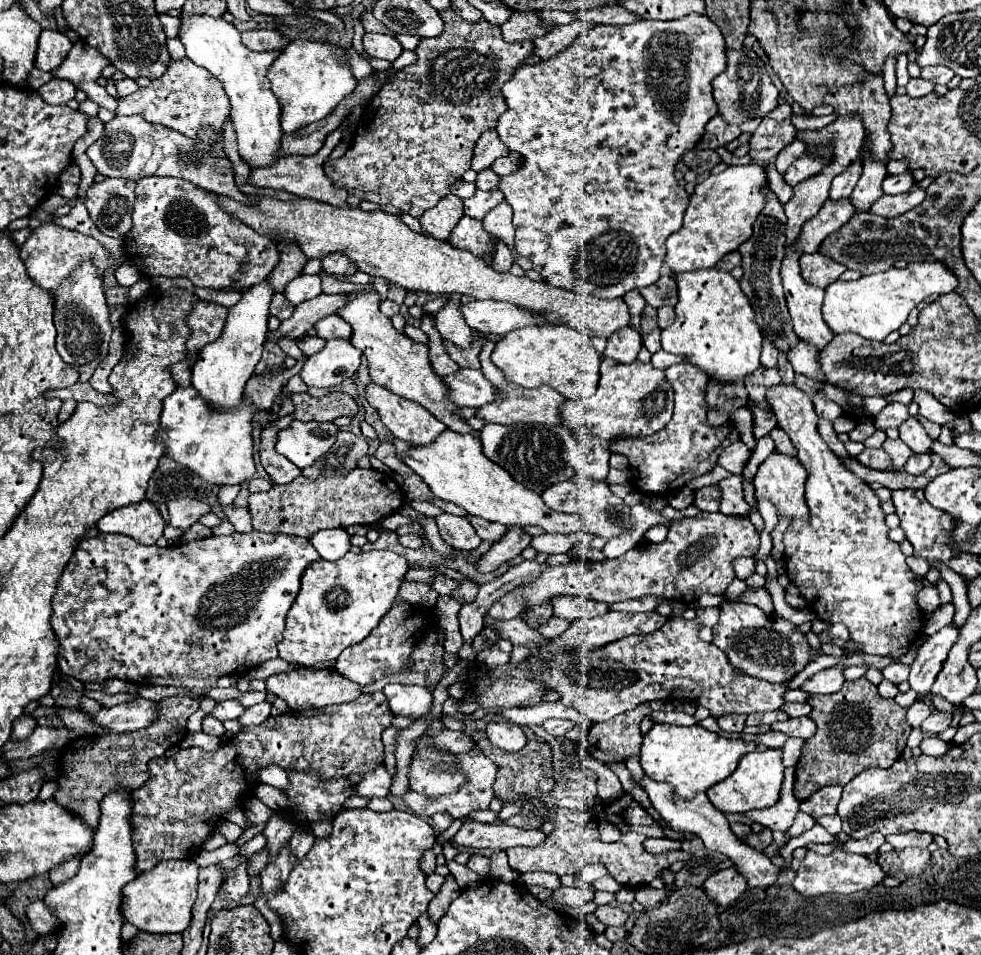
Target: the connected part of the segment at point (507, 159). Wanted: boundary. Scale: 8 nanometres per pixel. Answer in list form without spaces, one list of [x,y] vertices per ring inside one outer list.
[[[508,152],[508,156],[502,156],[502,158],[498,158],[498,162],[494,162],[492,170],[494,170],[498,176],[506,176],[506,174],[518,170],[520,162],[522,162],[522,156],[520,156],[520,154]]]

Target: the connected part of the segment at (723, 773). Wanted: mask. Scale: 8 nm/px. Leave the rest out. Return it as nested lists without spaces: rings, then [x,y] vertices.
[[[654,724],[644,734],[640,764],[650,778],[654,778],[656,782],[670,784],[672,794],[676,798],[690,800],[698,792],[704,792],[710,786],[728,778],[736,770],[738,760],[752,750],[756,750],[754,742],[744,742],[742,738],[724,738],[716,732],[702,728],[700,724],[694,724],[690,728]]]

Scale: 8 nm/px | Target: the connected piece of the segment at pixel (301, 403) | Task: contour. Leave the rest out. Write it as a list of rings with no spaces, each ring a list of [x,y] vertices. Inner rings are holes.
[[[308,392],[292,394],[294,412],[292,418],[296,420],[318,420],[318,422],[332,422],[338,416],[354,416],[358,406],[352,396],[344,392],[330,392],[322,398],[314,398]]]

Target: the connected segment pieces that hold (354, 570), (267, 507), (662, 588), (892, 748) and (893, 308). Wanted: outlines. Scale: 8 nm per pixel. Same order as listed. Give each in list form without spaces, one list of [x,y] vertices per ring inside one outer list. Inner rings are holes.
[[[372,550],[372,552],[358,552],[358,554],[348,552],[346,556],[334,562],[316,560],[310,566],[306,566],[300,578],[302,584],[300,592],[286,616],[284,640],[278,644],[280,658],[300,666],[314,666],[318,662],[336,660],[344,648],[362,642],[372,632],[372,628],[380,624],[382,616],[392,608],[406,572],[408,572],[406,558],[388,550]]]
[[[354,468],[344,476],[330,478],[306,478],[298,476],[288,484],[274,484],[268,492],[250,494],[248,510],[252,526],[258,532],[278,532],[310,538],[322,528],[346,528],[352,524],[372,526],[386,516],[394,514],[404,504],[404,494],[390,474],[378,470]]]
[[[700,512],[694,518],[672,520],[668,536],[660,544],[636,546],[626,554],[604,562],[574,558],[568,564],[548,566],[534,582],[516,586],[508,594],[498,598],[488,610],[488,614],[496,620],[510,620],[522,616],[528,608],[552,602],[552,598],[556,596],[580,596],[608,604],[644,596],[660,596],[692,604],[702,594],[722,596],[728,584],[736,578],[732,568],[734,558],[752,558],[758,546],[760,534],[750,522],[750,518],[726,516],[722,512]]]
[[[866,678],[844,682],[838,694],[812,696],[810,718],[816,722],[816,734],[806,742],[796,766],[794,796],[806,800],[822,786],[848,784],[858,772],[866,768],[890,768],[906,748],[906,738],[912,726],[906,722],[906,708],[900,708],[894,700],[886,700],[878,694]],[[854,742],[860,742],[858,746]]]
[[[940,262],[908,264],[904,270],[890,268],[886,272],[862,276],[858,280],[836,280],[826,286],[822,316],[834,334],[854,332],[868,340],[884,340],[890,332],[898,330],[908,314],[930,294],[948,294],[958,286],[956,276]]]

